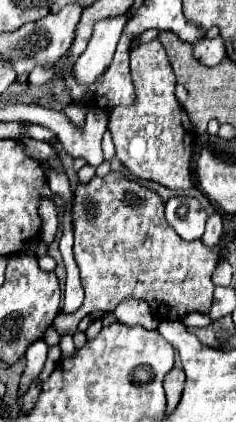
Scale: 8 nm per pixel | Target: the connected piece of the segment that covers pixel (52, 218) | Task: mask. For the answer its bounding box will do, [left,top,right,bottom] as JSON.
[39,199,59,245]

